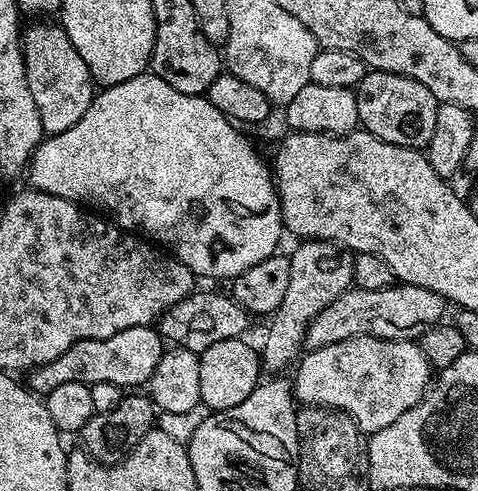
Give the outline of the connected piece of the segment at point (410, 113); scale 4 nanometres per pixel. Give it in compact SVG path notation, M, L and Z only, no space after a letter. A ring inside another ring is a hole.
M369 70L355 87L358 102L358 120L367 132L379 136L387 144L399 144L412 150L429 145L435 132L435 116L439 103L423 88L419 80L411 80L402 74L382 70Z

